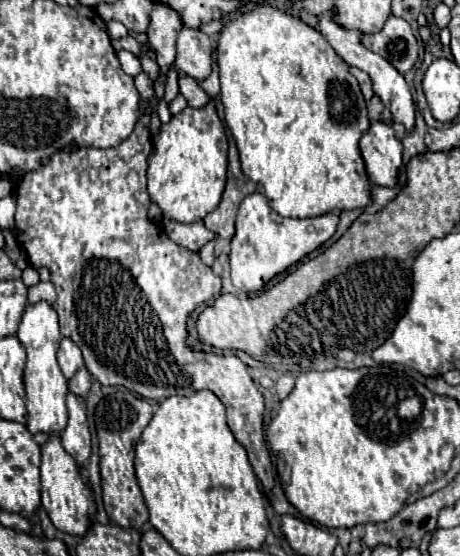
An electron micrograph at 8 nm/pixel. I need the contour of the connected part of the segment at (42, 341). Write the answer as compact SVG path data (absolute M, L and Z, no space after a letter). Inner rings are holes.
M44 300L36 304L26 304L16 338L20 340L20 344L24 346L28 354L26 368L24 368L24 386L26 386L26 398L28 398L28 414L30 414L28 430L32 434L36 432L60 434L68 422L68 408L66 408L68 382L64 374L60 372L60 366L56 360L58 344L62 340L56 310Z

